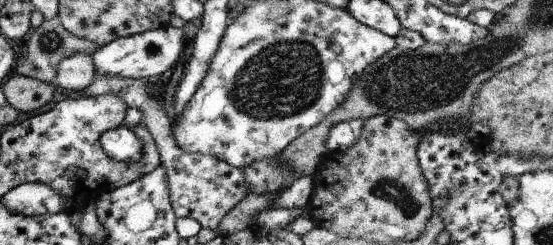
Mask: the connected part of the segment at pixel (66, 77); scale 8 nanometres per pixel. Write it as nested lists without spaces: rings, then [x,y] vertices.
[[[73,54],[61,61],[52,83],[65,91],[86,90],[99,78],[96,65],[89,54]]]

